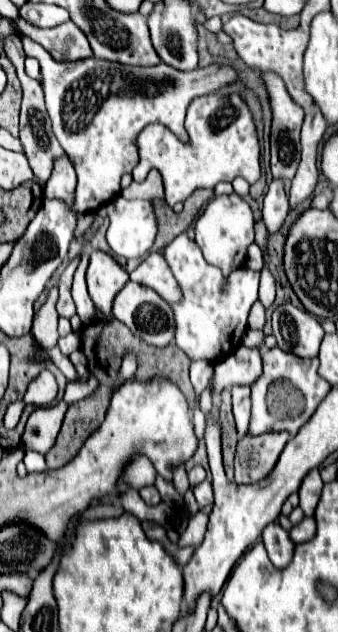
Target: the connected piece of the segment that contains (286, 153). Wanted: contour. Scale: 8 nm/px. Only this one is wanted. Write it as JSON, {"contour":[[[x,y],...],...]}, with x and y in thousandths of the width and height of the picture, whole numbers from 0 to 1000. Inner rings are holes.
{"contour":[[[781,112],[769,119],[805,172],[805,201],[799,201],[799,271],[805,277],[828,277],[834,283],[864,283],[876,277],[876,264],[888,255],[888,195],[899,191],[899,172],[864,160],[858,147],[846,144],[840,128],[805,116]]]}

